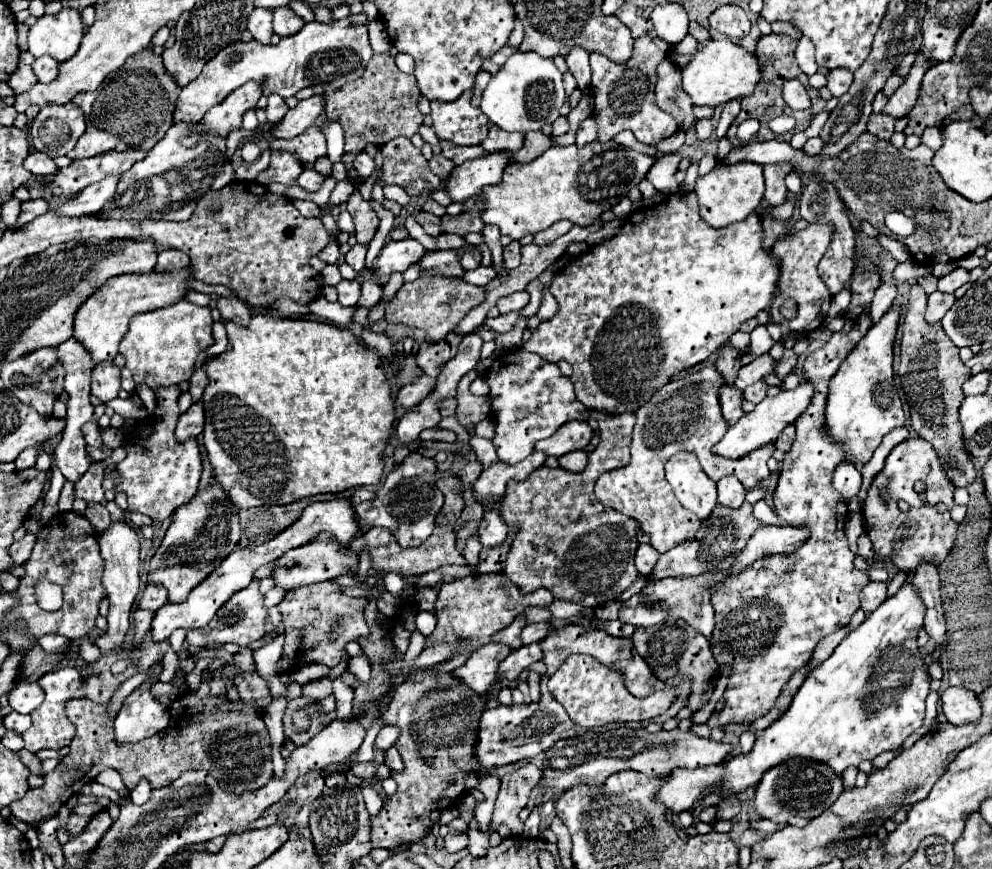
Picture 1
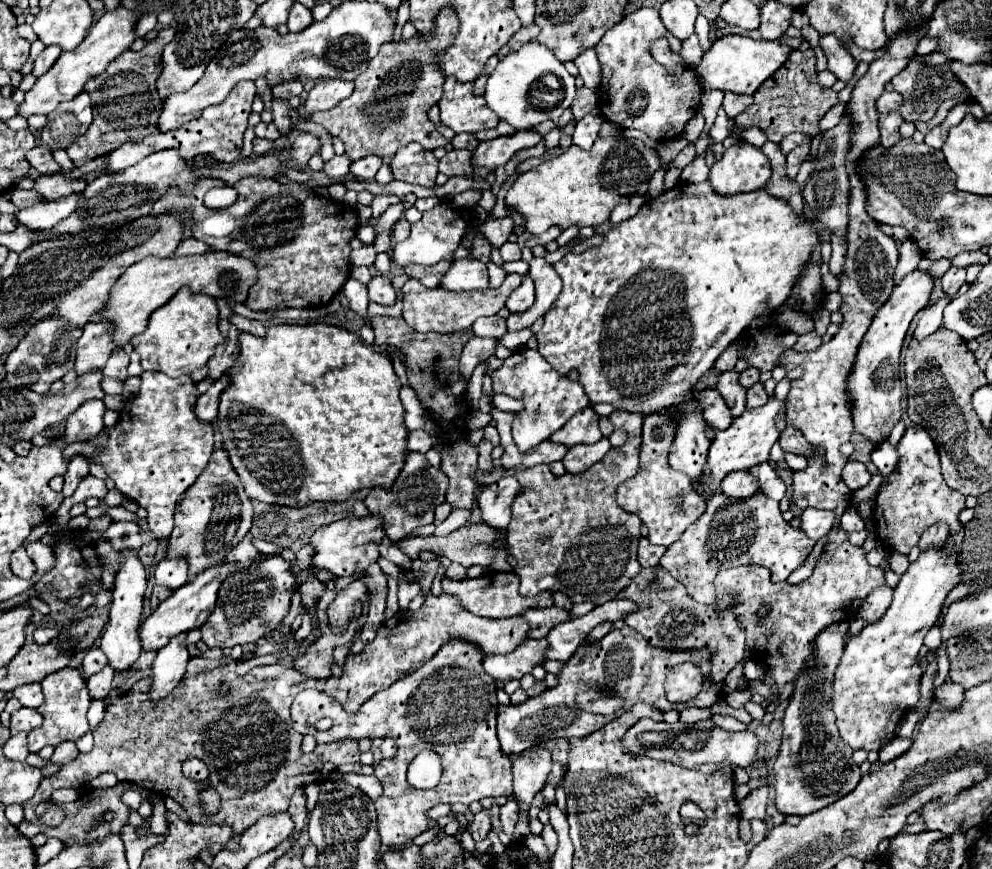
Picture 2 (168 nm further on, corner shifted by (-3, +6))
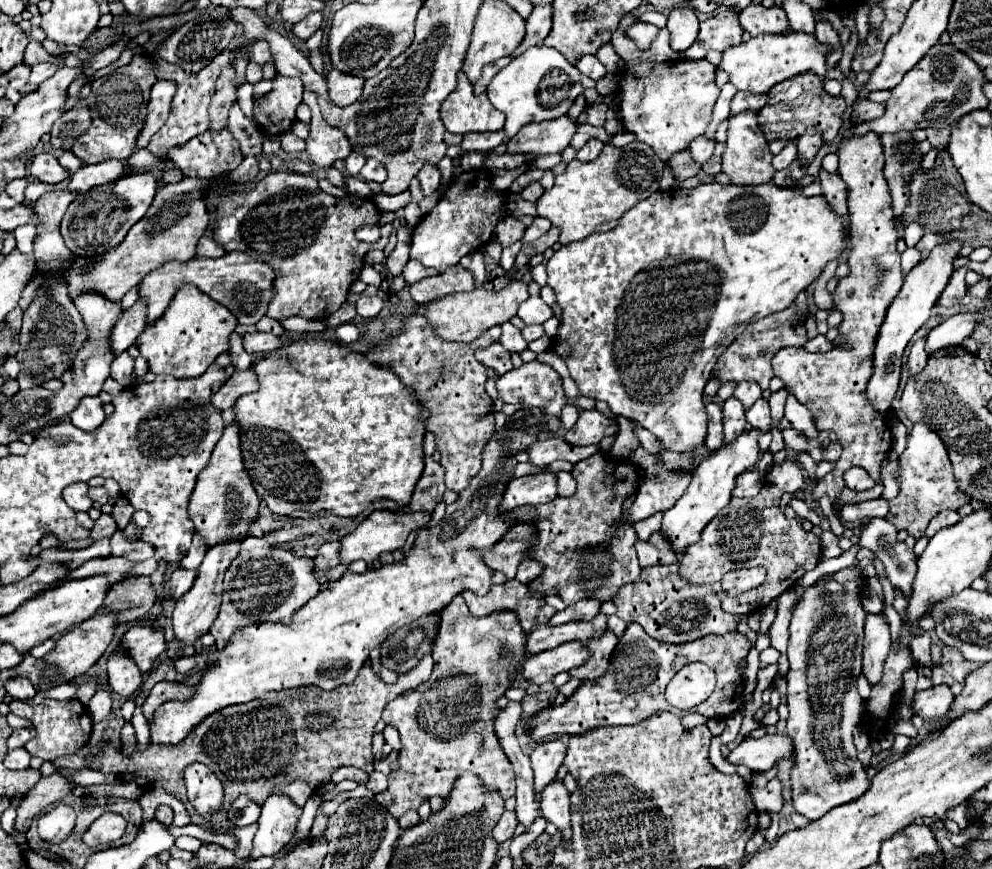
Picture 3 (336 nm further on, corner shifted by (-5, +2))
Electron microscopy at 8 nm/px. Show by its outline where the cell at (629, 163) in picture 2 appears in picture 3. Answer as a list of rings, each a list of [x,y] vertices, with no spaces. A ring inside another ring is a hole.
[[[639,140],[621,148],[605,144],[597,160],[571,160],[567,170],[555,176],[553,188],[545,190],[543,196],[535,202],[537,214],[551,220],[553,226],[561,228],[561,244],[583,240],[593,232],[607,232],[631,206],[659,190],[663,166],[665,164],[657,158],[653,148],[641,144]]]

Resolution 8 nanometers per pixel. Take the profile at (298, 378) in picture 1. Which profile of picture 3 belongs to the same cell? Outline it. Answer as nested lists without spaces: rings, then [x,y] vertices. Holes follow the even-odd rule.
[[[291,340],[283,344],[277,352],[269,352],[269,356],[257,358],[251,368],[257,372],[259,390],[255,394],[241,396],[235,402],[233,412],[241,428],[241,454],[243,454],[245,470],[253,480],[255,492],[269,506],[271,512],[279,516],[293,516],[293,518],[315,518],[325,514],[351,518],[361,514],[377,498],[389,498],[401,506],[405,506],[411,500],[411,492],[423,472],[423,434],[425,434],[423,420],[427,418],[427,412],[423,412],[421,404],[411,394],[413,390],[401,384],[401,380],[397,378],[397,374],[391,372],[391,368],[373,364],[365,354],[353,352],[347,344],[337,344],[329,340]]]

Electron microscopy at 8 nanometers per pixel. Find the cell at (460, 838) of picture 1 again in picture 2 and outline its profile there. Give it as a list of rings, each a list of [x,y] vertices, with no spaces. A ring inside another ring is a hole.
[[[479,812],[479,814],[475,814],[475,820],[473,820],[473,824],[469,826],[469,830],[471,830],[471,836],[479,842],[479,840],[485,840],[485,836],[489,834],[489,830],[491,830],[491,818],[489,818],[489,814],[487,812]]]

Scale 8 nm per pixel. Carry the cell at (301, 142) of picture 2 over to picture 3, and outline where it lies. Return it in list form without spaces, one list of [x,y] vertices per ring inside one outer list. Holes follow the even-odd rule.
[[[305,92],[303,94],[303,102],[311,108],[311,132],[305,140],[307,148],[307,156],[309,160],[315,164],[315,166],[331,166],[335,160],[339,158],[347,158],[351,154],[351,144],[347,140],[347,136],[329,126],[323,118],[321,118],[321,112],[319,112],[319,106],[317,106],[317,94],[315,92]]]

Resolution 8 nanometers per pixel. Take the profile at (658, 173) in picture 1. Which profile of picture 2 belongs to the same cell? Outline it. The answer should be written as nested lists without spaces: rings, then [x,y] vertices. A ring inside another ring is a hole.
[[[689,144],[687,148],[681,150],[681,154],[671,162],[671,166],[681,166],[685,168],[689,162],[693,162],[693,158],[697,156],[697,150],[695,150],[695,144]]]

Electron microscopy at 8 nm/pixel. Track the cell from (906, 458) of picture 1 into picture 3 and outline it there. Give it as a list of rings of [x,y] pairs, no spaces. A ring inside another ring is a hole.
[[[915,424],[907,436],[907,448],[899,456],[901,462],[901,492],[897,498],[889,500],[889,514],[885,520],[893,522],[897,530],[907,530],[909,536],[919,540],[925,534],[929,520],[943,510],[959,510],[969,504],[969,496],[961,492],[953,480],[951,462],[947,458],[945,444],[941,438],[929,430],[925,424]]]

